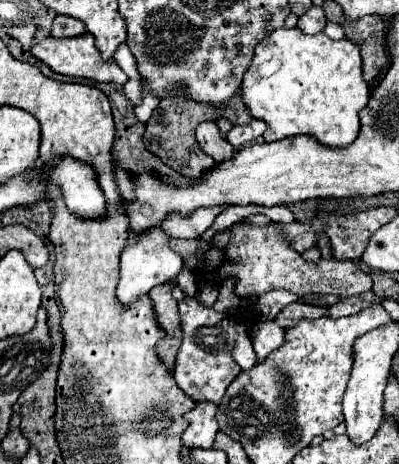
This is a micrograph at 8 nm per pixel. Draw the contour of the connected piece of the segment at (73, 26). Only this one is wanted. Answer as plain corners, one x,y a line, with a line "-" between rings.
57,16
53,20
53,28
51,28
51,36
57,38
65,38
65,36
81,36
85,34
85,24
81,24
79,20
71,18
71,16

